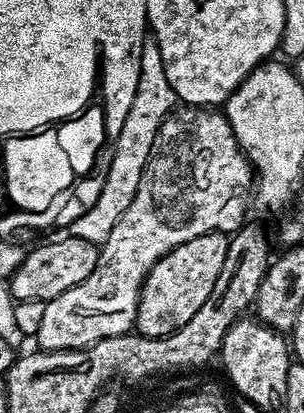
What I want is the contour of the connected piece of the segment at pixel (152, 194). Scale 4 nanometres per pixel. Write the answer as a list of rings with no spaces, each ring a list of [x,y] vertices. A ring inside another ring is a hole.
[[[177,106],[171,115],[164,118],[162,125],[158,129],[158,137],[154,137],[154,146],[150,148],[150,157],[146,157],[146,169],[142,169],[142,181],[138,181],[138,193],[134,193],[134,201],[130,201],[126,213],[122,213],[122,217],[118,217],[118,225],[114,225],[114,229],[110,229],[110,237],[106,237],[106,241],[100,247],[98,265],[94,265],[94,273],[90,273],[90,277],[86,277],[86,281],[66,289],[66,293],[62,293],[58,297],[45,302],[44,312],[42,313],[42,325],[38,325],[38,333],[34,336],[34,343],[37,343],[35,346],[42,351],[78,350],[81,347],[94,345],[95,342],[102,341],[103,338],[129,334],[133,330],[136,321],[136,306],[140,300],[140,287],[144,283],[144,278],[150,273],[152,266],[166,253],[170,253],[170,249],[174,249],[194,237],[205,235],[211,231],[222,231],[225,233],[239,231],[246,223],[244,214],[248,211],[250,192],[253,187],[254,168],[238,145],[238,141],[230,129],[228,119],[224,116],[223,110],[210,107]]]

